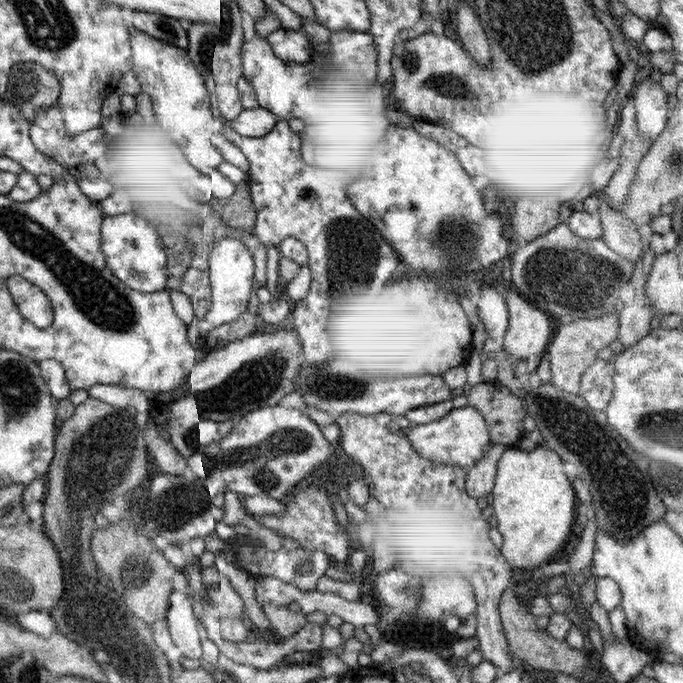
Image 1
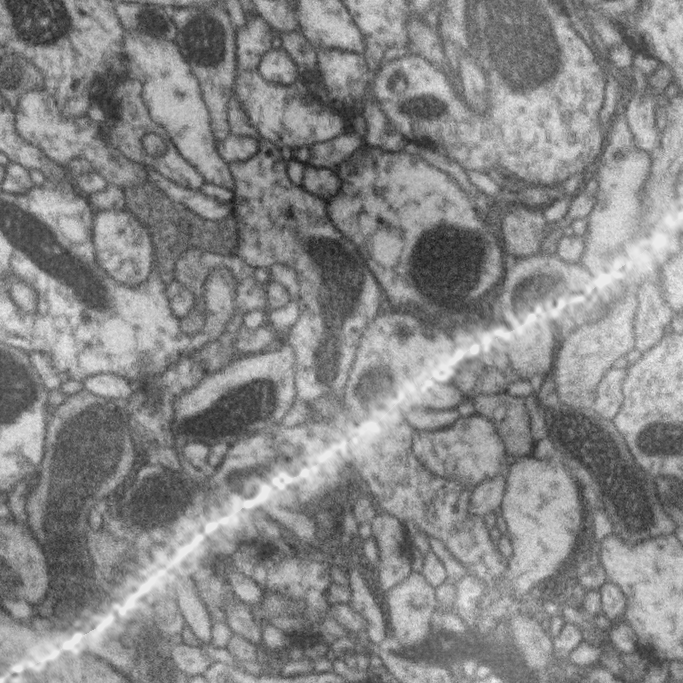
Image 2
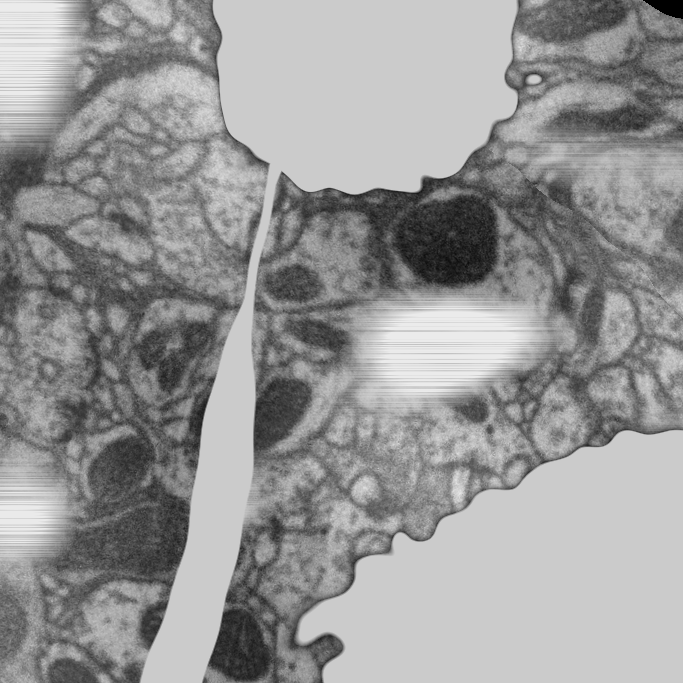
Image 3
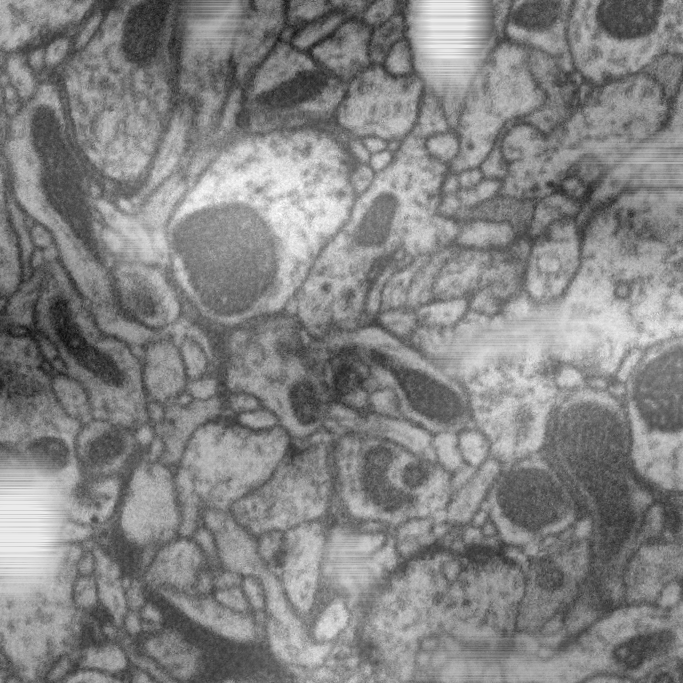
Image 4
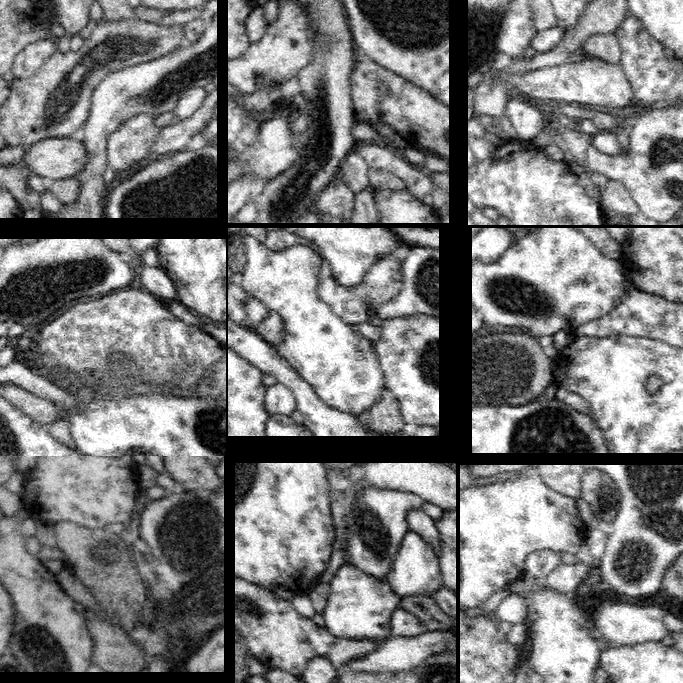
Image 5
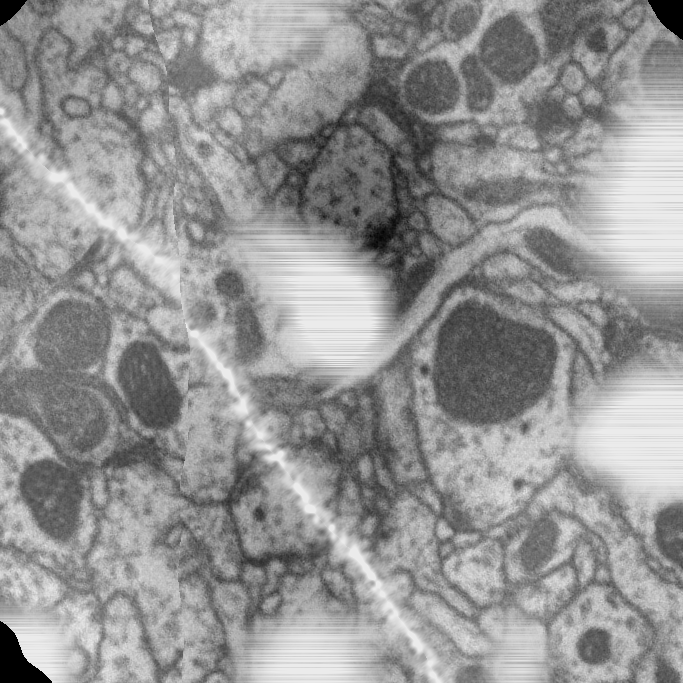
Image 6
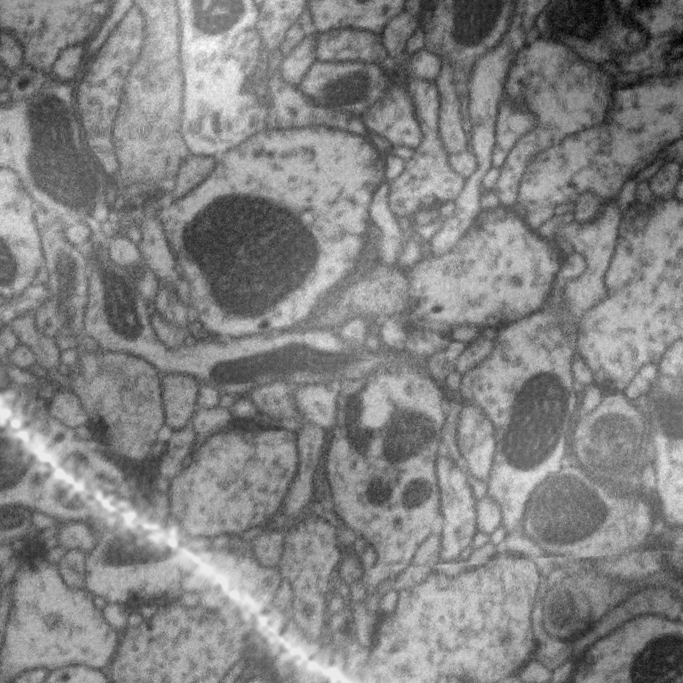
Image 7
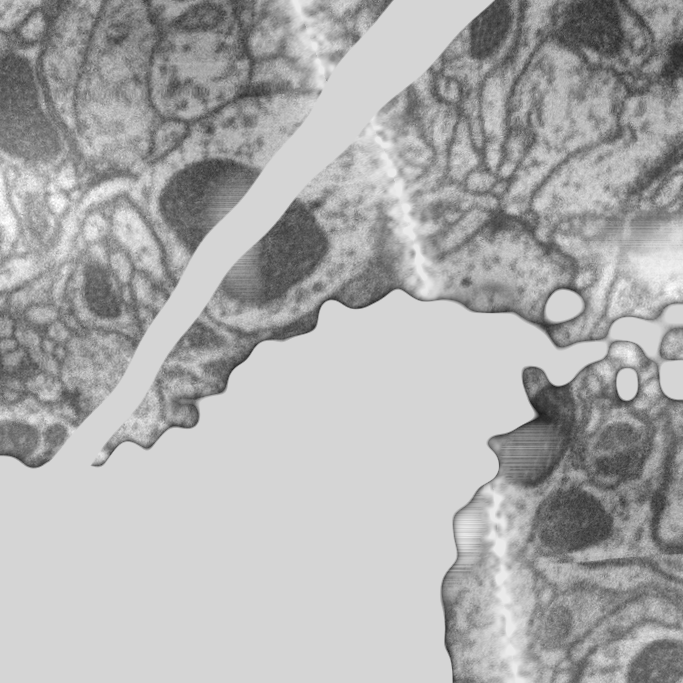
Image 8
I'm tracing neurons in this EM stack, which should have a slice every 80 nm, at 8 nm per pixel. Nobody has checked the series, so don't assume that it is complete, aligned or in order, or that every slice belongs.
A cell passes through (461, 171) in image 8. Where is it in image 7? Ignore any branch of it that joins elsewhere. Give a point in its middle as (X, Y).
(449, 129)

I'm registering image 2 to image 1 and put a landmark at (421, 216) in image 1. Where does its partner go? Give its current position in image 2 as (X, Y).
(411, 240)

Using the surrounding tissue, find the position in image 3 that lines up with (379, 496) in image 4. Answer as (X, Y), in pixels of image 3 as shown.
(160, 329)

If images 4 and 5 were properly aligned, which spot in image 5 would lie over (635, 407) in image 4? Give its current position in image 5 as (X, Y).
(533, 408)

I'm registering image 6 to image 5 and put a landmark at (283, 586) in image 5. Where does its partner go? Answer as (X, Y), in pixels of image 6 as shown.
(446, 501)

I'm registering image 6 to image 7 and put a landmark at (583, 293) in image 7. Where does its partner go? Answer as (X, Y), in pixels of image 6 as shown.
(201, 550)

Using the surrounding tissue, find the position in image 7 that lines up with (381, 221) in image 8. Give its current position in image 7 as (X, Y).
(375, 227)

